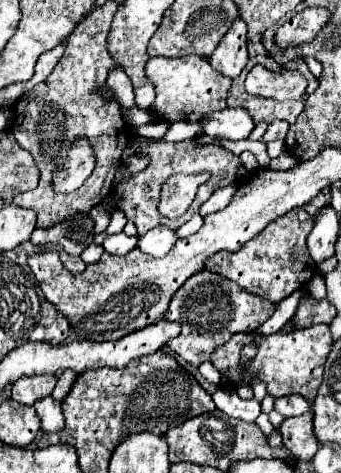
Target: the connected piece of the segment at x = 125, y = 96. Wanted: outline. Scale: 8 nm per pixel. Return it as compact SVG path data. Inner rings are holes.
M113 69L109 71L107 77L107 85L113 89L113 93L117 95L117 101L121 107L127 107L125 111L129 111L129 107L137 107L135 105L135 93L133 93L133 85L129 81L129 77L125 75L123 69Z

